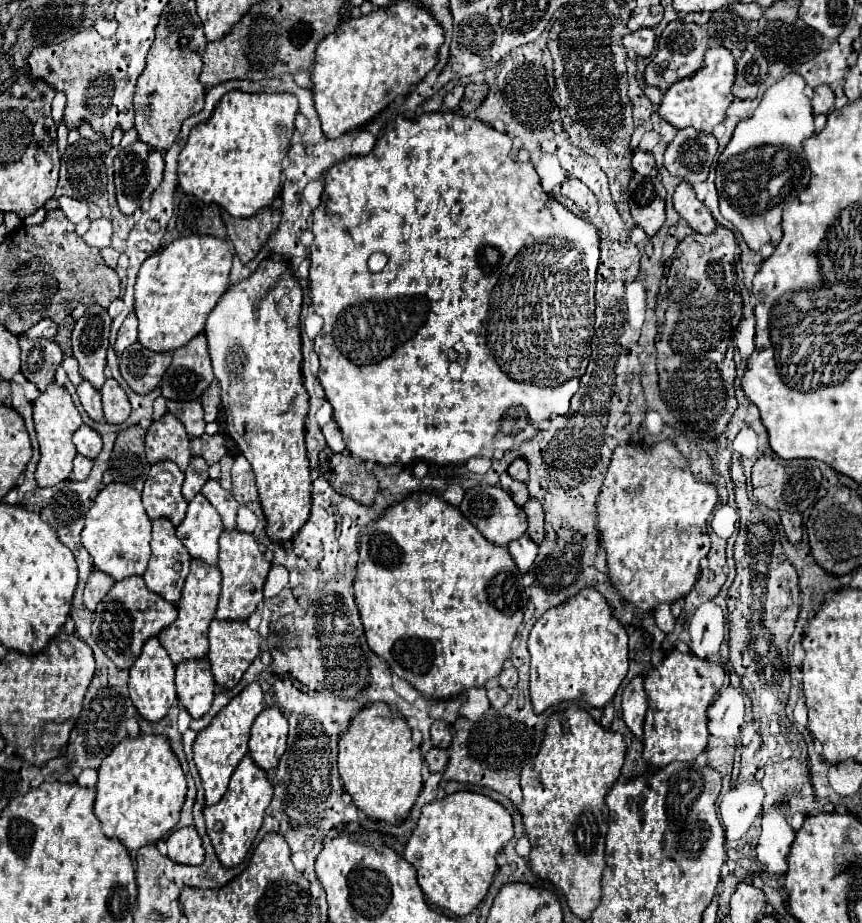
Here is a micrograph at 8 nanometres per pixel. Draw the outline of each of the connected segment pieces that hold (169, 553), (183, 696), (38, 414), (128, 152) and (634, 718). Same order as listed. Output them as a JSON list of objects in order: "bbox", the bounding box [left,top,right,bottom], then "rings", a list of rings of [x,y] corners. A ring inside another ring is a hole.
[{"bbox":[143,518,191,604],"rings":[[[167,518],[153,520],[151,558],[143,574],[147,588],[175,604],[181,598],[189,562],[191,556],[177,538],[175,526]]]},{"bbox":[177,658,215,718],"rings":[[[207,658],[185,660],[177,664],[177,698],[193,718],[201,718],[211,708],[215,696],[215,680]]]},{"bbox":[33,382,83,486],"rings":[[[51,382],[47,386],[47,390],[41,392],[39,398],[35,400],[33,420],[35,420],[37,440],[39,440],[39,448],[41,448],[41,458],[39,458],[37,472],[35,472],[37,484],[39,486],[55,486],[61,480],[71,478],[73,458],[77,456],[77,450],[75,450],[75,444],[71,442],[71,436],[81,426],[83,420],[81,420],[81,414],[71,400],[71,394],[55,382]]]},{"bbox":[115,140,163,214],"rings":[[[137,140],[131,146],[119,150],[115,156],[115,188],[117,188],[117,206],[123,214],[133,214],[137,208],[145,204],[145,200],[153,194],[155,186],[159,186],[163,176],[163,152],[151,148],[149,144]]]},{"bbox":[623,676,647,738],"rings":[[[637,676],[623,690],[623,720],[637,738],[643,734],[645,714],[647,714],[647,694],[643,688],[643,676]]]}]

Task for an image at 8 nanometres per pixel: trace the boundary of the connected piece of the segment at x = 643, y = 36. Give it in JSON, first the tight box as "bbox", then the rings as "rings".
{"bbox":[623,28,655,56],"rings":[[[641,28],[623,38],[627,50],[633,50],[637,56],[651,56],[655,48],[655,34],[651,28]]]}

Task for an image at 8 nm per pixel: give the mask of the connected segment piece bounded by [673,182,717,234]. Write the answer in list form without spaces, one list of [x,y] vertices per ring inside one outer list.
[[[681,182],[673,194],[673,208],[699,234],[711,234],[711,230],[717,228],[711,212],[705,208],[703,202],[695,198],[693,188],[685,182]]]

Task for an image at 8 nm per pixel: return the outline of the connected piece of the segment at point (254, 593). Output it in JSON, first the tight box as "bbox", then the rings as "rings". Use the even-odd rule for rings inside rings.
{"bbox":[217,530,271,620],"rings":[[[223,530],[219,538],[219,570],[223,574],[223,588],[217,604],[217,620],[247,620],[263,600],[263,584],[271,562],[259,550],[259,542],[253,534],[241,530]]]}

